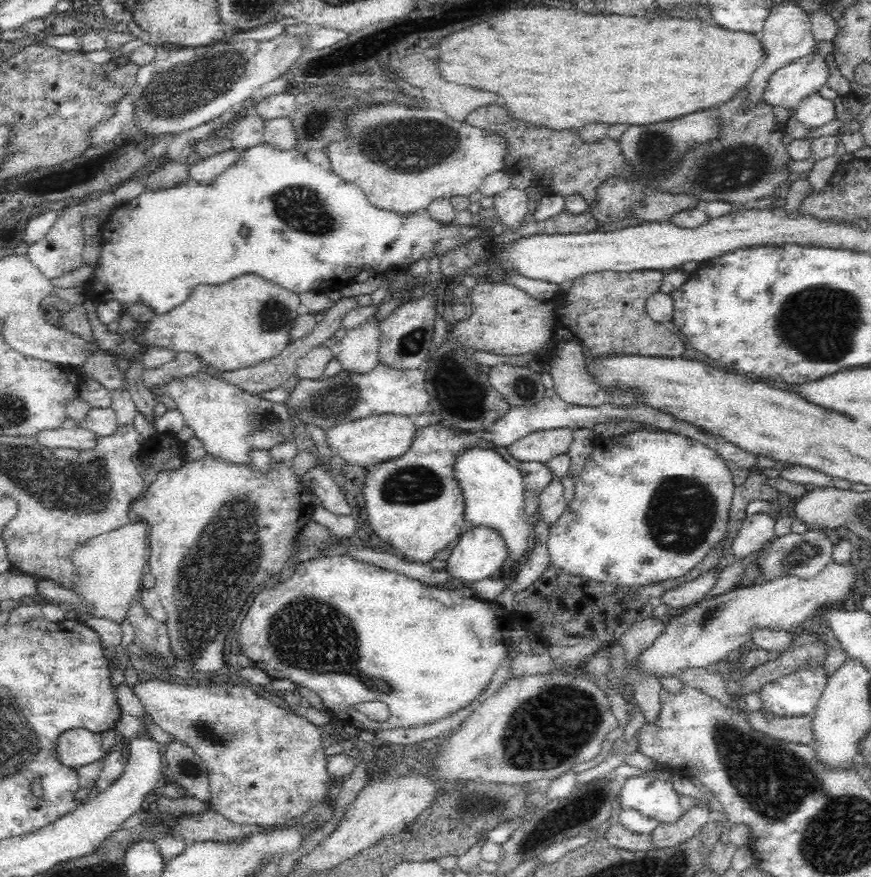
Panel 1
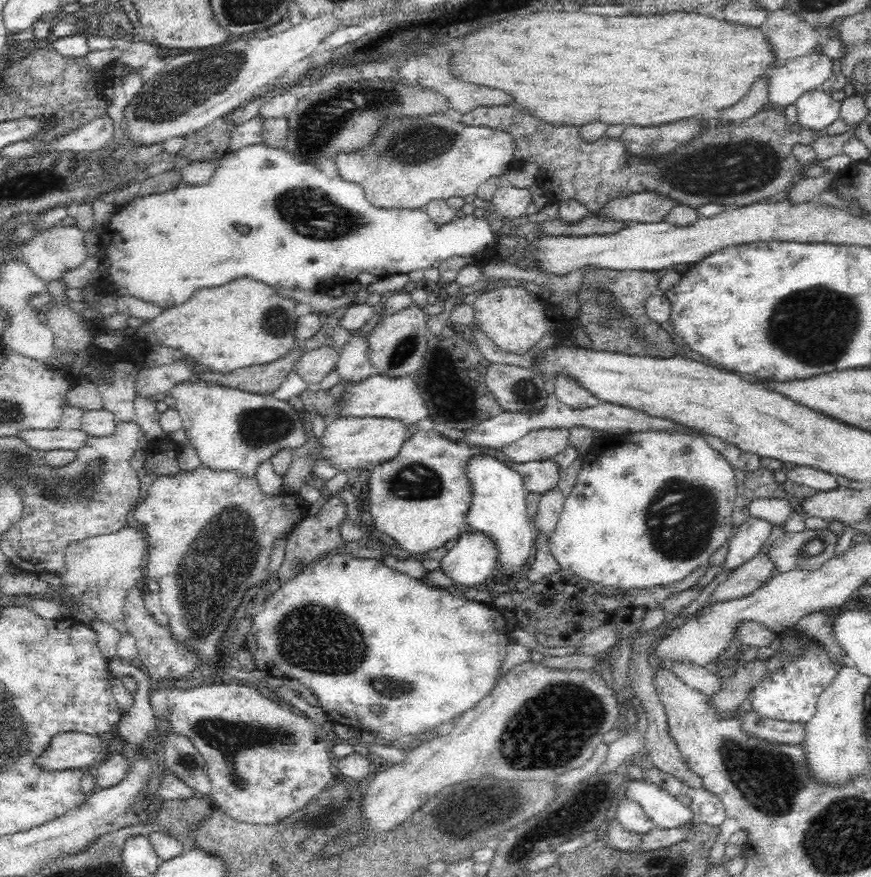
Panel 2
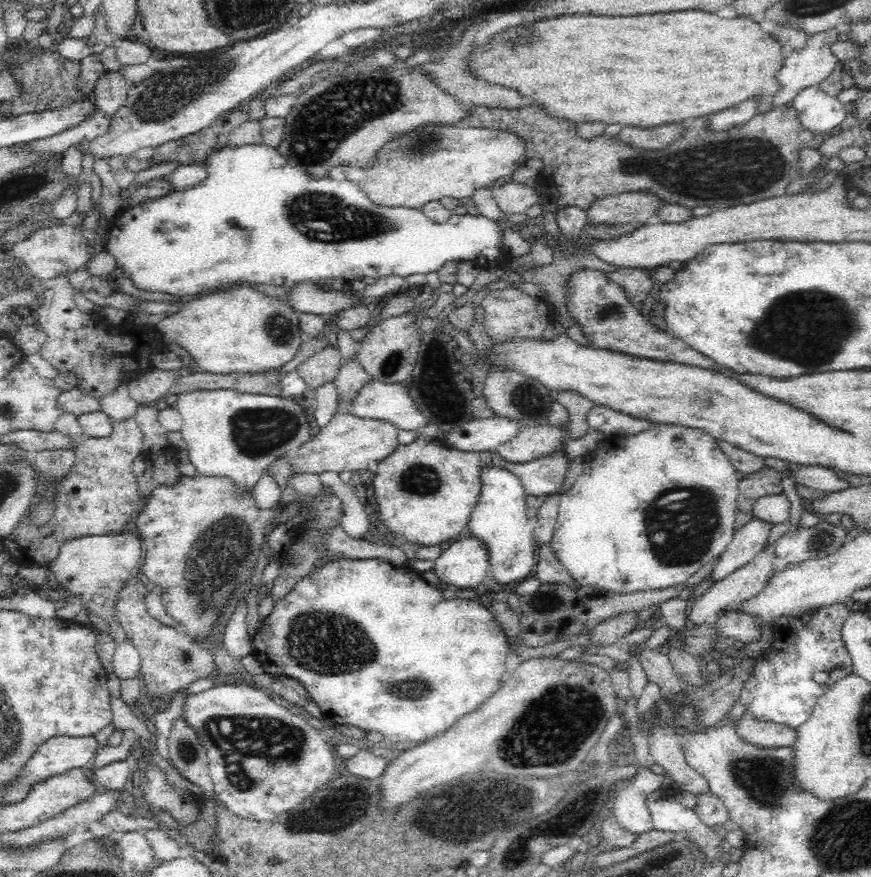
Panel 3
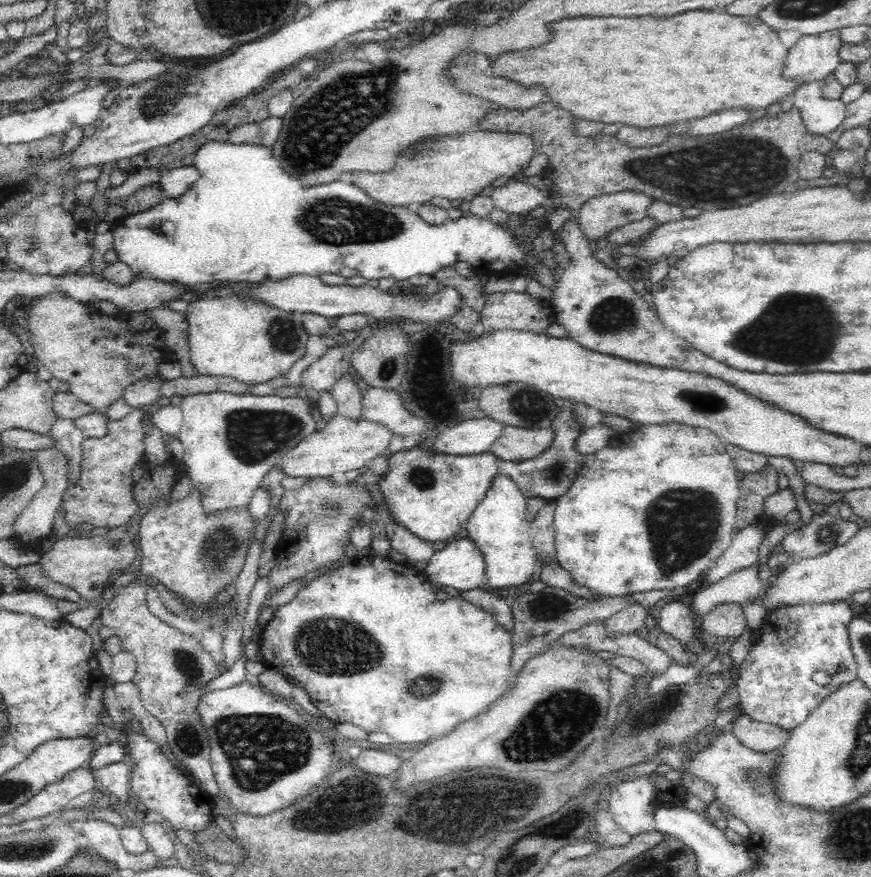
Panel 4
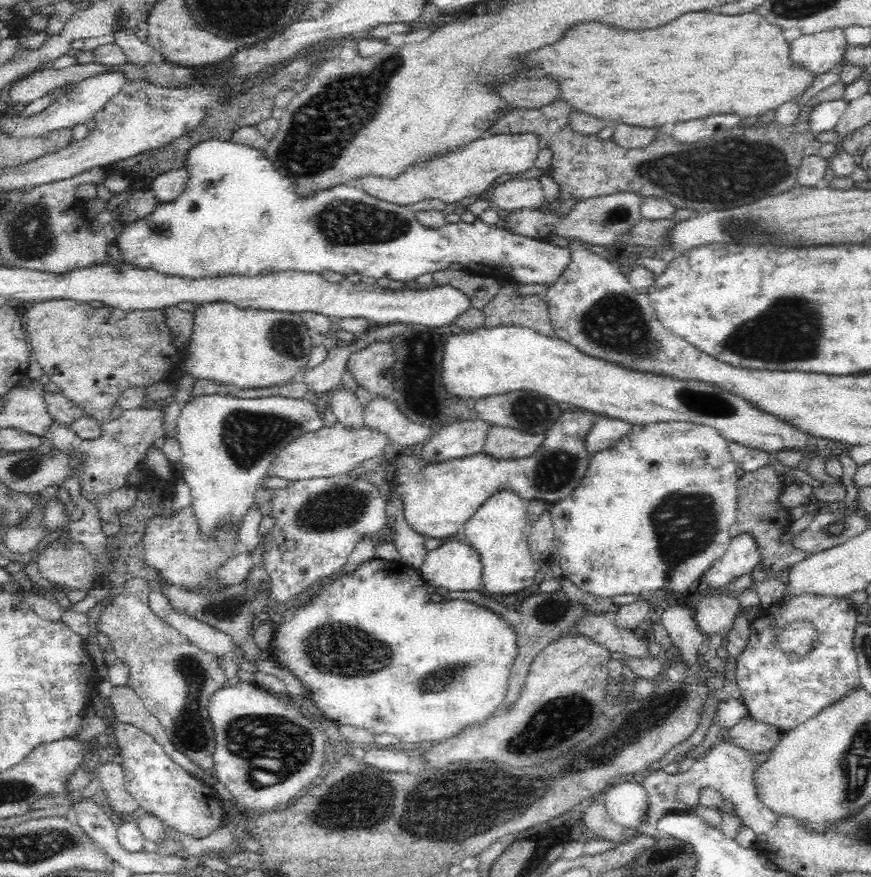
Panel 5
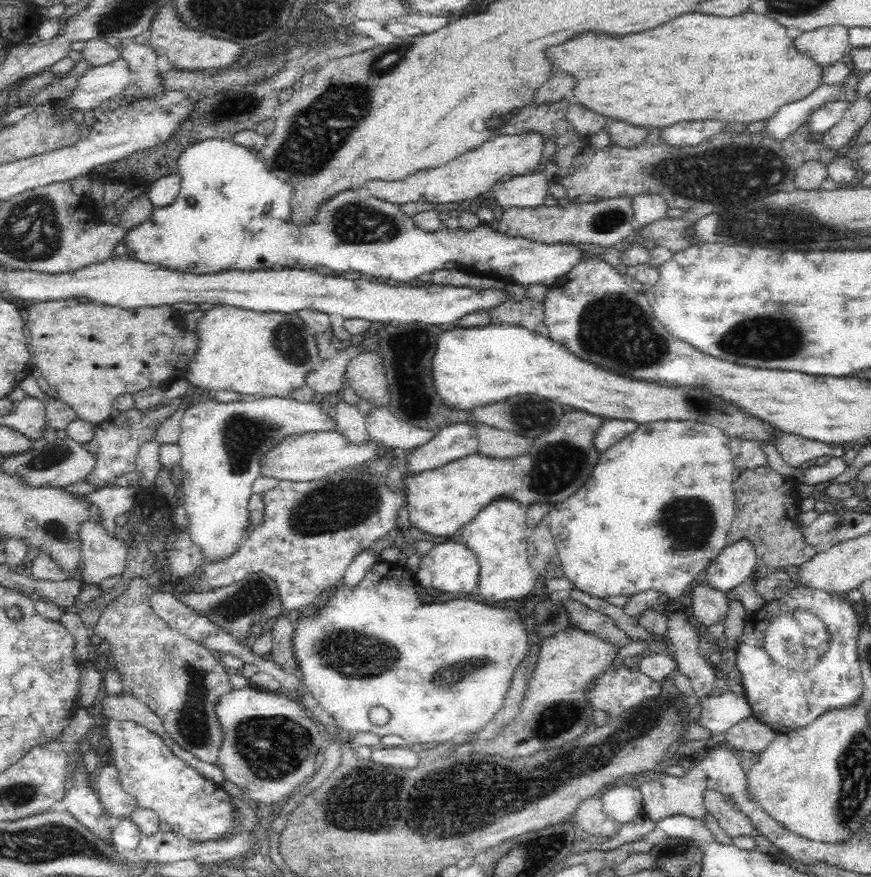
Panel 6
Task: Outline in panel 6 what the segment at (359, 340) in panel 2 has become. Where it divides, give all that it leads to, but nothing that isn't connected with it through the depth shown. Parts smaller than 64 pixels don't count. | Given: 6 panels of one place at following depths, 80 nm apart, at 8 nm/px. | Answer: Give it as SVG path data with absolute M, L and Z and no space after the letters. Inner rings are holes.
M341 399L336 404L337 432L340 433L348 444L362 446L371 442L370 435L366 430L365 416L360 414L356 406L347 404Z

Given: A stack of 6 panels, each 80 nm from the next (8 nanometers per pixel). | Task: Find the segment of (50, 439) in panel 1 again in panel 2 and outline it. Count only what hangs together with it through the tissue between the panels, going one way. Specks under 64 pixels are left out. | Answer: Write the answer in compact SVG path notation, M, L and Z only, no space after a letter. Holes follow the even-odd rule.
M56 427L52 430L23 430L18 432L17 437L24 442L28 449L38 452L50 450L70 450L72 452L84 448L88 436L81 430L64 430Z

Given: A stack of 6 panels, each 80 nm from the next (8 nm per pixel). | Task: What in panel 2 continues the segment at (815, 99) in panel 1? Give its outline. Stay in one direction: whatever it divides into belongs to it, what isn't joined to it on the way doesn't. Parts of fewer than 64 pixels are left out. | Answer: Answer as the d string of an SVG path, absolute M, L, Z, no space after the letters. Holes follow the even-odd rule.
M821 87L801 94L791 111L800 126L818 132L840 118L840 108L841 101L832 98L830 92Z

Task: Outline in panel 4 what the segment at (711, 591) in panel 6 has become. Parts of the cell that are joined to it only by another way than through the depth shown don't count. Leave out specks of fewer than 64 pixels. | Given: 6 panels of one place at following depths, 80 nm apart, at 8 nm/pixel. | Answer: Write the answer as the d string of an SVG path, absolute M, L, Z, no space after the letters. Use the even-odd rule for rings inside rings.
M718 603L699 617L702 628L714 637L734 637L746 628L746 619L740 603Z

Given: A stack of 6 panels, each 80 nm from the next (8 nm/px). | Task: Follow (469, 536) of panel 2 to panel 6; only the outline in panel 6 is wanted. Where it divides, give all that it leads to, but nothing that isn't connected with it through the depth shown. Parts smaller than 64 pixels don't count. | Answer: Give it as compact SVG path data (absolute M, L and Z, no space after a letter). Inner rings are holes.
M459 539L449 540L444 544L436 544L420 559L420 568L413 574L415 582L421 590L434 588L446 594L475 592L479 579L479 562L477 556Z

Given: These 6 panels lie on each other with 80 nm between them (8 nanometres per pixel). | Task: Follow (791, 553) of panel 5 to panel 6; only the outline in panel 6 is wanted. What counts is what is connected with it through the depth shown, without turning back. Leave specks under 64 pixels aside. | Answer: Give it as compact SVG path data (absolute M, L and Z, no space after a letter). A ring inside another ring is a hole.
M768 464L741 471L733 480L735 494L735 517L729 528L725 547L732 546L740 540L752 545L756 562L751 572L752 580L759 580L770 574L774 569L787 567L794 570L806 562L810 562L818 549L806 544L804 528L800 526L800 501L798 500L798 484L796 478L778 474Z

